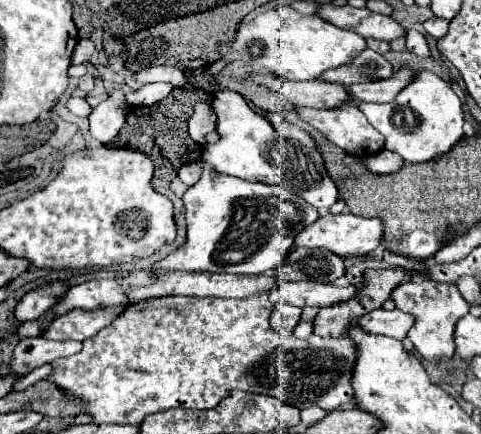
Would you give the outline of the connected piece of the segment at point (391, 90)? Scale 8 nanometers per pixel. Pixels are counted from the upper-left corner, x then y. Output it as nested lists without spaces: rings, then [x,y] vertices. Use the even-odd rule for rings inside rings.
[[[401,69],[395,71],[389,79],[381,81],[371,81],[371,83],[359,83],[347,87],[351,95],[355,95],[357,101],[373,101],[373,103],[389,103],[395,99],[395,95],[413,79],[411,69]]]

